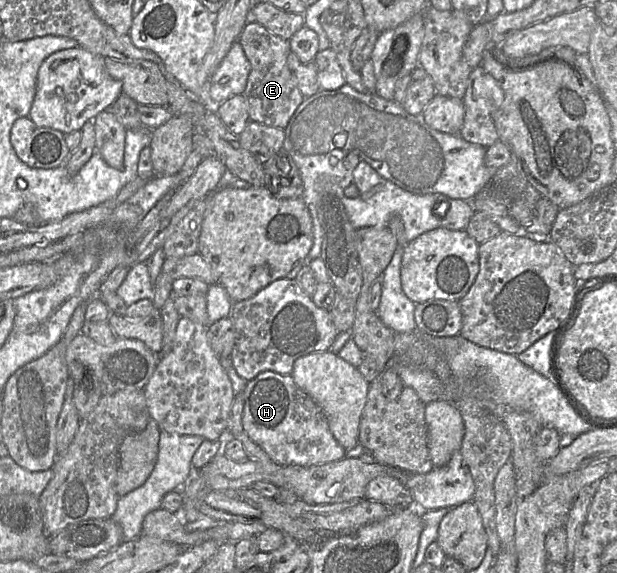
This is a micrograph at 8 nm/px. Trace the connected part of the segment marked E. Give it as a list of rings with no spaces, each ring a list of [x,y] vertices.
[[[249,20],[238,41],[250,63],[250,72],[242,93],[247,101],[249,121],[284,129],[305,98],[287,65],[287,58],[291,52],[288,40],[272,34],[259,23]]]

